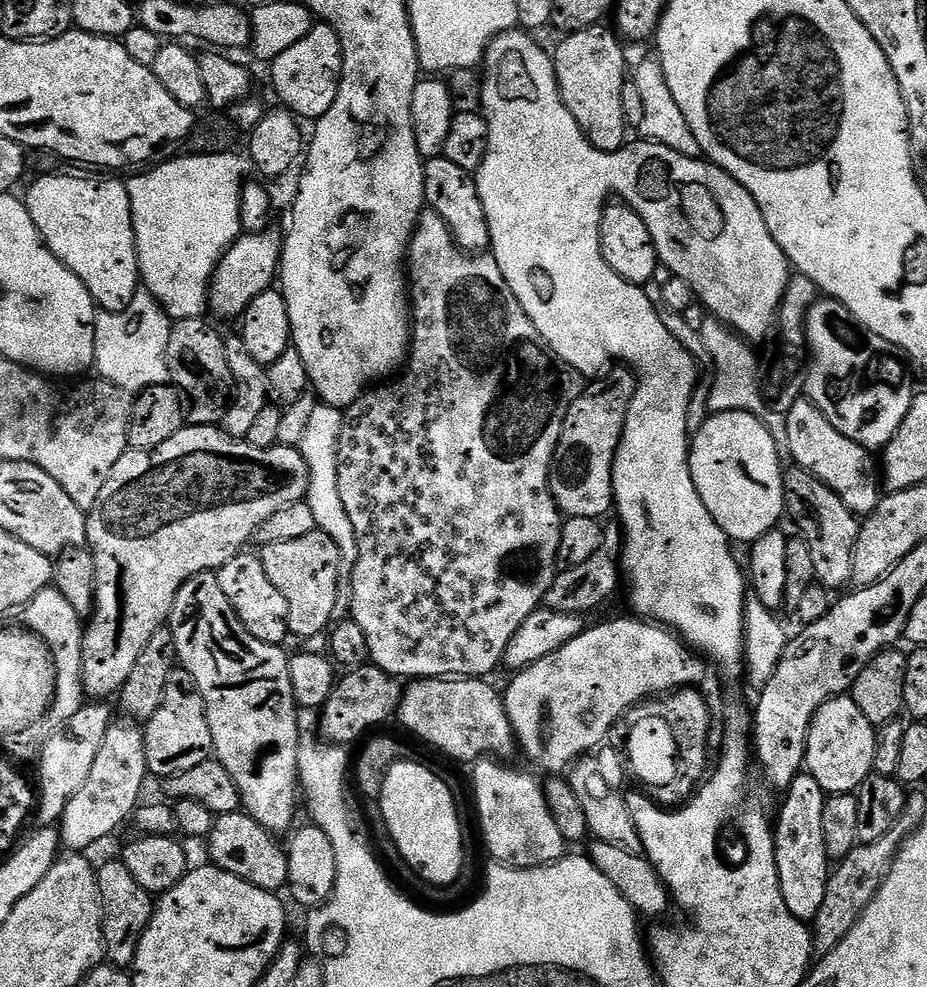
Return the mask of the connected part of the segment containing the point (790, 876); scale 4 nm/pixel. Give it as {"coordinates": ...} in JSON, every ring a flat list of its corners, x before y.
{"coordinates":[[806,770,801,771,799,776,790,782,786,790,788,796,784,800,784,805,780,808,780,817,775,817,774,831,776,833,776,861,778,862,778,882,782,886,782,898,786,902,786,910,794,914,794,918,805,922,811,922,822,907,822,902,826,898,826,886,830,875,830,857,826,838,822,838,822,810,826,794,818,782]]}

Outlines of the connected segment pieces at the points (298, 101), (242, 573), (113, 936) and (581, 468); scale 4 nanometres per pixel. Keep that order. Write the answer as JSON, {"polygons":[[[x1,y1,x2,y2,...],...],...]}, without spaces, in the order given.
{"polygons":[[[323,22,313,23,310,34,302,42,294,42,290,50,282,50,271,61,272,84,280,95,279,103,297,117,315,122,334,106,340,89,340,69,344,67,344,51,334,29]],[[241,554,230,558,218,569,216,572,218,586,222,586,226,598,230,598,230,606,234,606,234,610,242,622,242,626,246,626,246,630,250,630,250,634,254,634,254,638,267,644,283,645,284,639,289,639,290,636,286,598,282,598,282,593,275,588,274,582,270,582,270,578,266,578,266,570,262,566,259,555,248,555]],[[116,858,109,864,99,865,96,877,100,883,100,893,104,903,104,950,109,965,128,970,136,963,138,946,142,934,148,929,154,911,153,893,138,886,134,874,126,870,123,859]],[[624,366,616,370,613,376,593,379,584,396,577,400,575,397,569,403,548,475,548,488,565,517,600,520,608,511,613,511,612,471,616,461,616,447,620,445,624,433,628,403,636,392,635,375]]]}

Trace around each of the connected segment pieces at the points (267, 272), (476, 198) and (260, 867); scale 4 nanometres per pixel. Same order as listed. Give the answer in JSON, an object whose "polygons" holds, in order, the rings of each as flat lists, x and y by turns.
{"polygons":[[[244,234,230,245,220,257,216,273,212,276,212,287,208,294,211,315,221,316,224,320,243,317,250,302,277,283,281,251,281,241,276,241,272,234]],[[432,158,424,165,424,199,429,209,441,213,452,238,464,252,480,254,491,245,486,210,476,189,476,181,466,171,443,158]],[[241,810,216,816,216,825,206,841,208,856,213,865,267,892,283,893,289,887,288,854,273,833,268,832,247,812]]]}

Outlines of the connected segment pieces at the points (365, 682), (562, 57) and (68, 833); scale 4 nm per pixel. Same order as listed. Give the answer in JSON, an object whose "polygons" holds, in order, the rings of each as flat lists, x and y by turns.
{"polygons":[[[371,662,362,668,345,671,337,679,336,689,332,691,330,698,323,708,319,709,321,732,319,735,329,744,352,746,359,736,367,737,376,730,371,728,376,728,379,724,386,723,391,716,393,719,397,715,401,695,401,681]],[[604,27,587,28,581,32,565,35,561,39,564,41,557,46,556,52,554,51,556,81,566,110,574,114,574,122,578,122,578,126,584,132,584,137,600,152,618,152,626,144,626,139,624,140,626,125,622,114,622,90,626,83,624,44,617,39,611,27,608,27,609,29]],[[113,723,106,730,102,750,98,750,98,758,94,758,94,767,90,769,82,790,70,798,70,806,66,806,60,820,61,843,69,853,87,853,87,848,94,847,99,840,114,835,127,820,129,823,133,819,142,803,140,795,144,792,144,783,150,780,146,742,143,731,135,723,124,723,128,724]]]}

